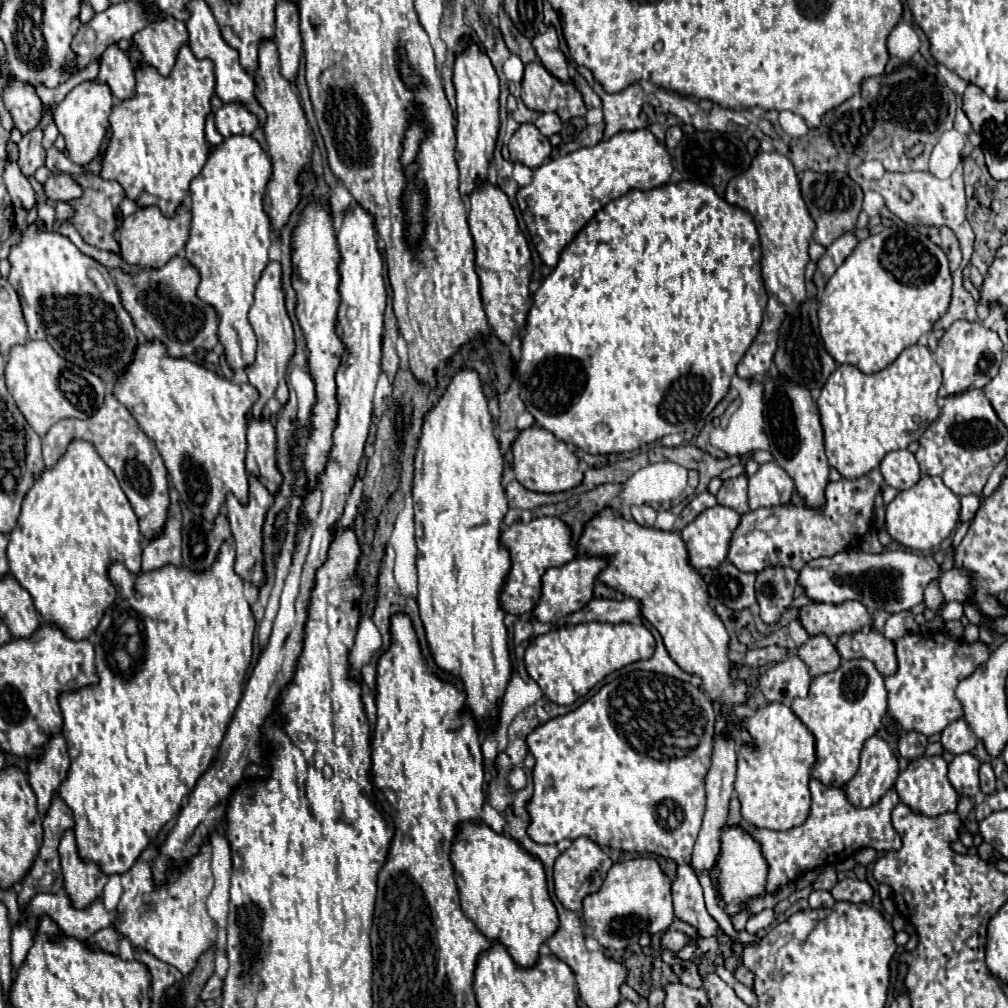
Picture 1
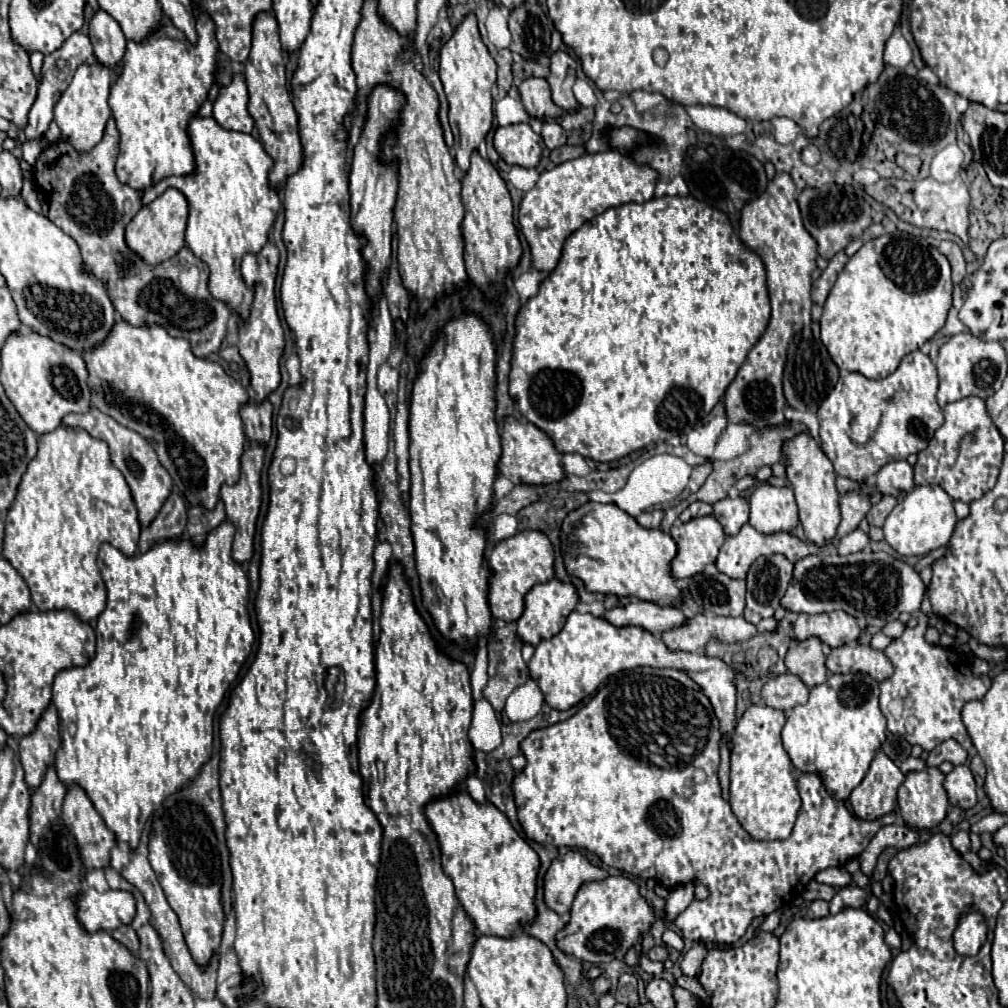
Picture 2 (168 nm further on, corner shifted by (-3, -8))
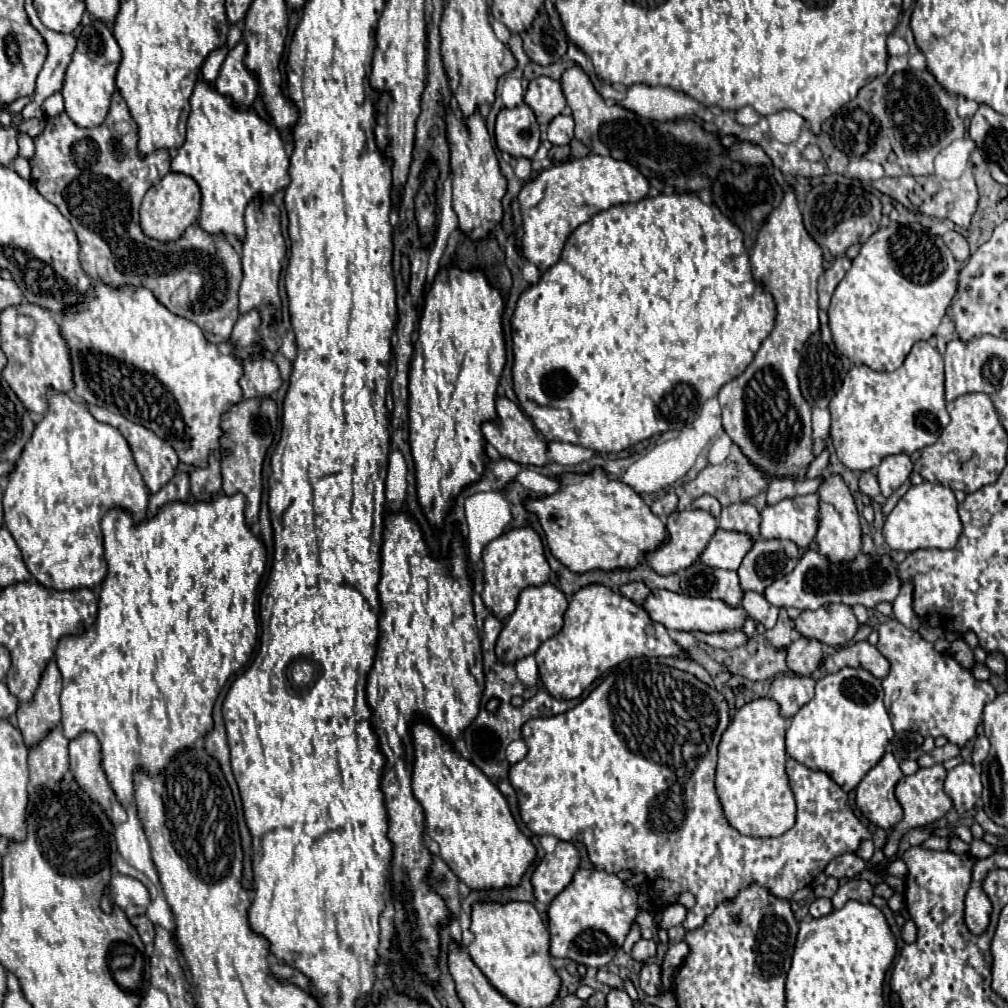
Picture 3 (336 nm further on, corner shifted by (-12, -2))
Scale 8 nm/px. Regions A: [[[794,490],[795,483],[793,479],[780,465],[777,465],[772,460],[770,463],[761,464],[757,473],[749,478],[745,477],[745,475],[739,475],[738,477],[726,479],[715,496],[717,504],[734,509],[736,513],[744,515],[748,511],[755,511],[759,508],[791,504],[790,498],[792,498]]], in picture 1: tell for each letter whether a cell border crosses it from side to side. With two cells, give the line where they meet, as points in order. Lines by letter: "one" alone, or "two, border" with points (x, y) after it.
A: two, border (747, 478), (746, 495), (748, 507), (751, 510)

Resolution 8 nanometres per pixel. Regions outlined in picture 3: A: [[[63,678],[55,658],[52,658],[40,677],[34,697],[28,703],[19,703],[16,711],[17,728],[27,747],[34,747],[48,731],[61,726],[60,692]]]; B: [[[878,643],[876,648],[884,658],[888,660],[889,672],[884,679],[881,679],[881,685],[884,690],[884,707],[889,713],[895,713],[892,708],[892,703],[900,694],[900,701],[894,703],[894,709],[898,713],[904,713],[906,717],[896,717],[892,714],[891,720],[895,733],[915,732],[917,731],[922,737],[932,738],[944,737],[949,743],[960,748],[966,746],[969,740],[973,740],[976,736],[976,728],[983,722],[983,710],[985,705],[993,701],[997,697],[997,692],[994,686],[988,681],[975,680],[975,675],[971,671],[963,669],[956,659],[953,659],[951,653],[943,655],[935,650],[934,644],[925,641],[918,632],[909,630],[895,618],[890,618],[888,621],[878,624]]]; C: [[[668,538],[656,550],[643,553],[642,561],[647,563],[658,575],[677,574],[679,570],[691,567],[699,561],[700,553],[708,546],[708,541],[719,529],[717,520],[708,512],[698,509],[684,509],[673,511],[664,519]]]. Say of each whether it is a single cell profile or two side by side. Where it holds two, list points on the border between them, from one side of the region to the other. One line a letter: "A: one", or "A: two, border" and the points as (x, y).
A: one
B: one
C: one

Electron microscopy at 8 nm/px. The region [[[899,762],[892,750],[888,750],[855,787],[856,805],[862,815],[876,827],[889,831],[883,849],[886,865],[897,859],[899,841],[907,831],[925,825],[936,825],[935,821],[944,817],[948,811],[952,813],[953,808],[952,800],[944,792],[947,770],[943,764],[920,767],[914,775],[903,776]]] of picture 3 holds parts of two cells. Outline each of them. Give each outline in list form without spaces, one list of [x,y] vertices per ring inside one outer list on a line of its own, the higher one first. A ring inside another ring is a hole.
[[[888,750],[855,787],[858,809],[870,823],[884,831],[892,830],[904,815],[895,795],[896,785],[903,776],[899,762],[892,750]]]
[[[938,763],[930,767],[919,768],[914,775],[902,776],[895,788],[896,799],[898,799],[900,806],[904,812],[903,819],[897,823],[892,830],[889,830],[886,844],[884,844],[883,853],[885,856],[885,863],[893,863],[897,859],[899,841],[902,840],[903,835],[911,829],[924,827],[925,825],[936,825],[940,817],[944,817],[948,811],[952,813],[952,800],[944,792],[944,780],[947,776],[947,770],[944,765]]]

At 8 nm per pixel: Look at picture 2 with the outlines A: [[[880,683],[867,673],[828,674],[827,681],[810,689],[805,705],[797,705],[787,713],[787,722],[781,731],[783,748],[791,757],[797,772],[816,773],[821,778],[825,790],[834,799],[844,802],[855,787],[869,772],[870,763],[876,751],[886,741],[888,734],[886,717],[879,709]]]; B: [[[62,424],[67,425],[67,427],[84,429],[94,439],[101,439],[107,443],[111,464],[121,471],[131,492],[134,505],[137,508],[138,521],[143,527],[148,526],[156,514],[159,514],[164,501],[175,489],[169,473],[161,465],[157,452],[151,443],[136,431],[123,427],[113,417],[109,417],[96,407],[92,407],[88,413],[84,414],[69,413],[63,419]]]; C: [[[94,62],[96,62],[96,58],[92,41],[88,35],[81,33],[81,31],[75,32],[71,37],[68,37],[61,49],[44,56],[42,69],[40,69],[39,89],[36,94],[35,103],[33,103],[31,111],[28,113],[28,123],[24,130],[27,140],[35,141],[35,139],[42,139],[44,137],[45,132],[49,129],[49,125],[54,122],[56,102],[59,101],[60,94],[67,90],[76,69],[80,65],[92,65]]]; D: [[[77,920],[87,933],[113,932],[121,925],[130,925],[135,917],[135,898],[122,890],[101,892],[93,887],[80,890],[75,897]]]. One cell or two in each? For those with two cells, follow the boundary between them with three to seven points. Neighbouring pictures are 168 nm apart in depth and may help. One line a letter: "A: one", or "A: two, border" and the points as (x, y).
A: one
B: one
C: one
D: one

